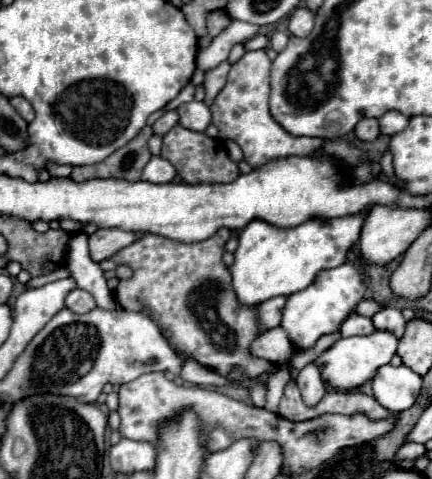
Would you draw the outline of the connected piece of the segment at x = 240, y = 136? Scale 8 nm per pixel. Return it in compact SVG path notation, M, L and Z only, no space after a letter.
M263 49L245 53L237 63L231 65L225 87L217 93L217 97L213 99L213 105L209 107L213 113L211 123L219 129L219 139L235 141L243 149L245 161L253 169L281 157L309 155L315 149L319 149L319 145L323 143L323 139L315 139L315 137L293 137L271 117L269 67L271 67L271 61Z

